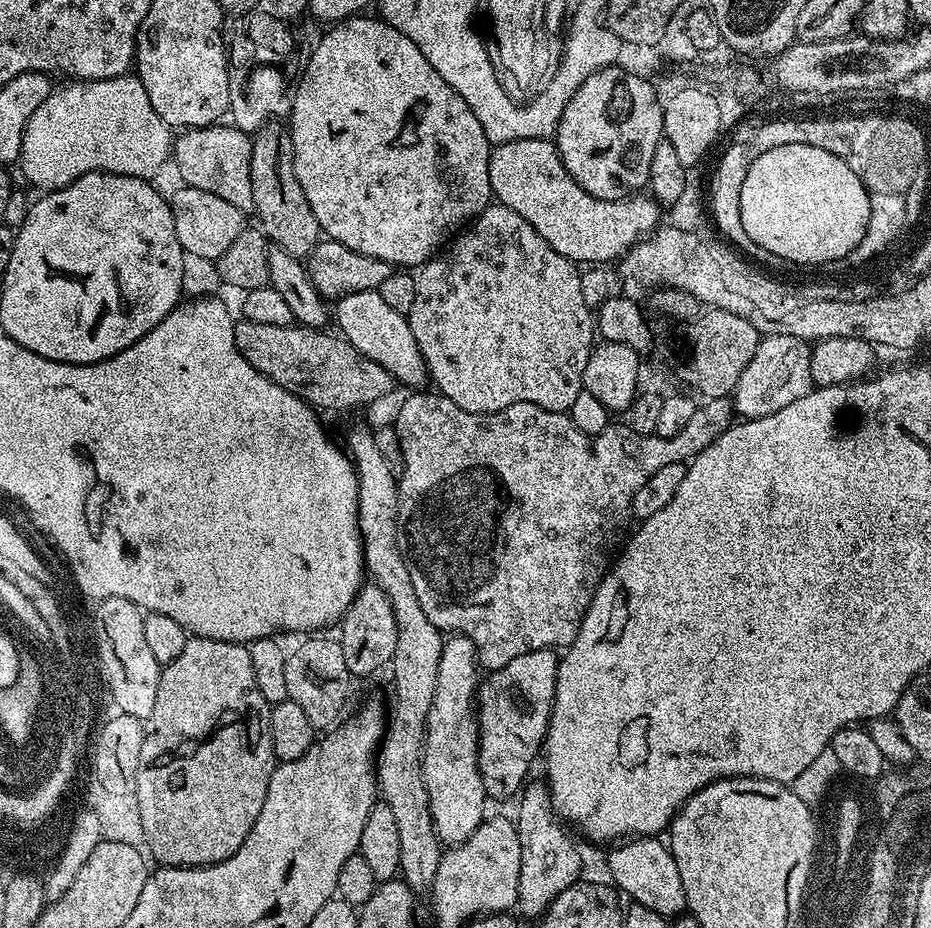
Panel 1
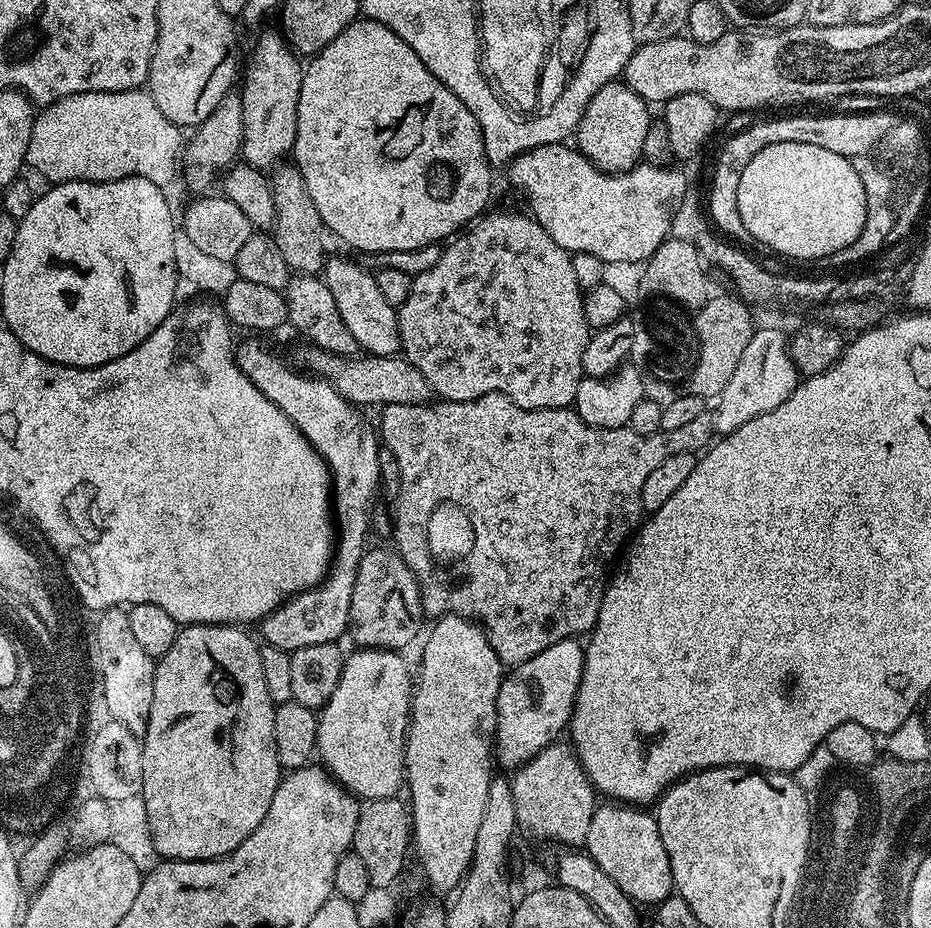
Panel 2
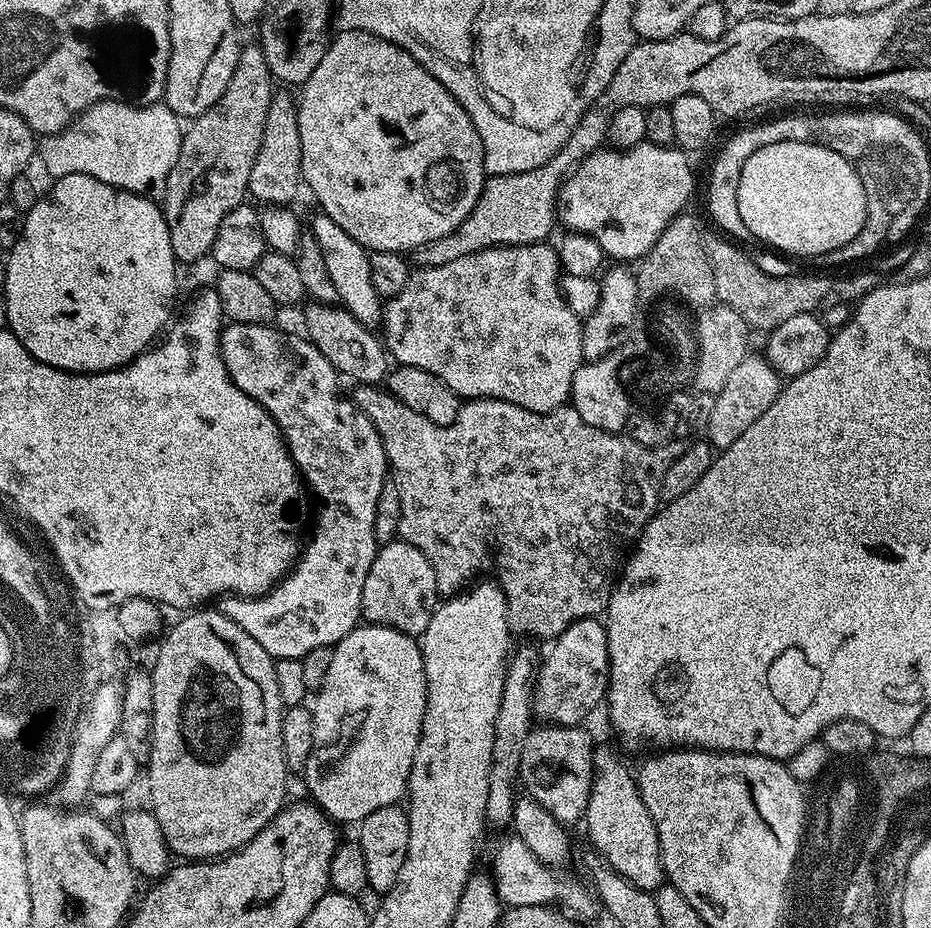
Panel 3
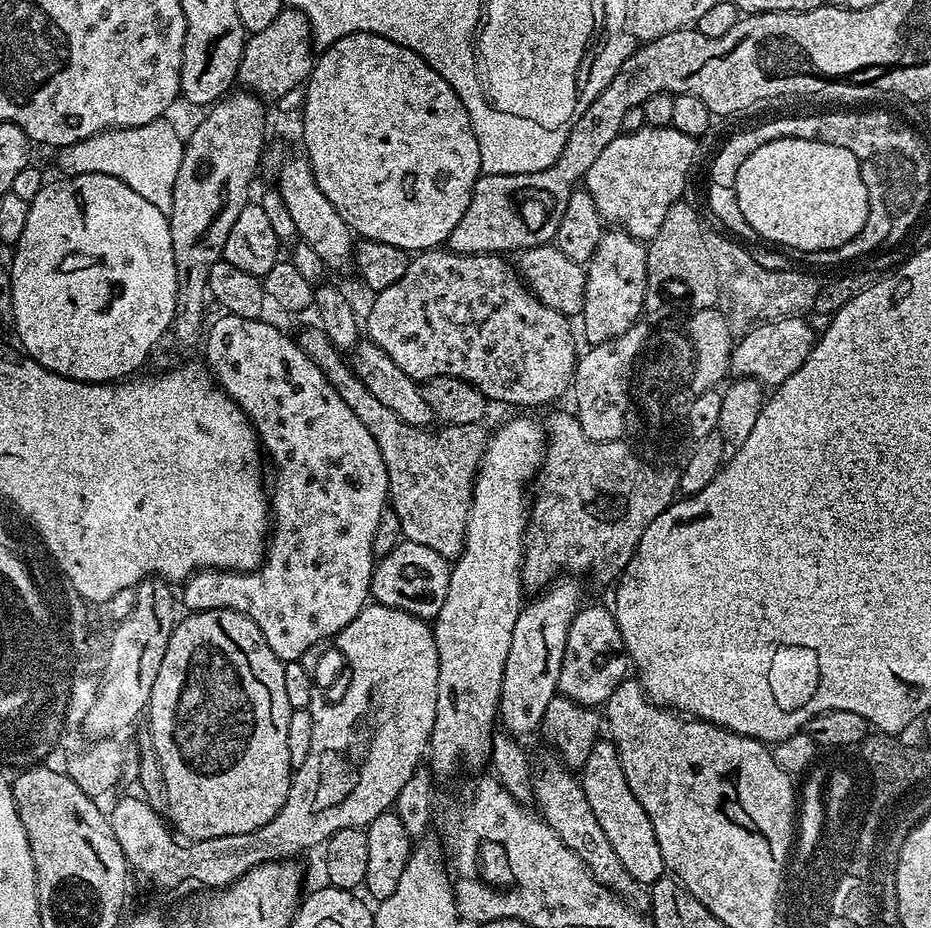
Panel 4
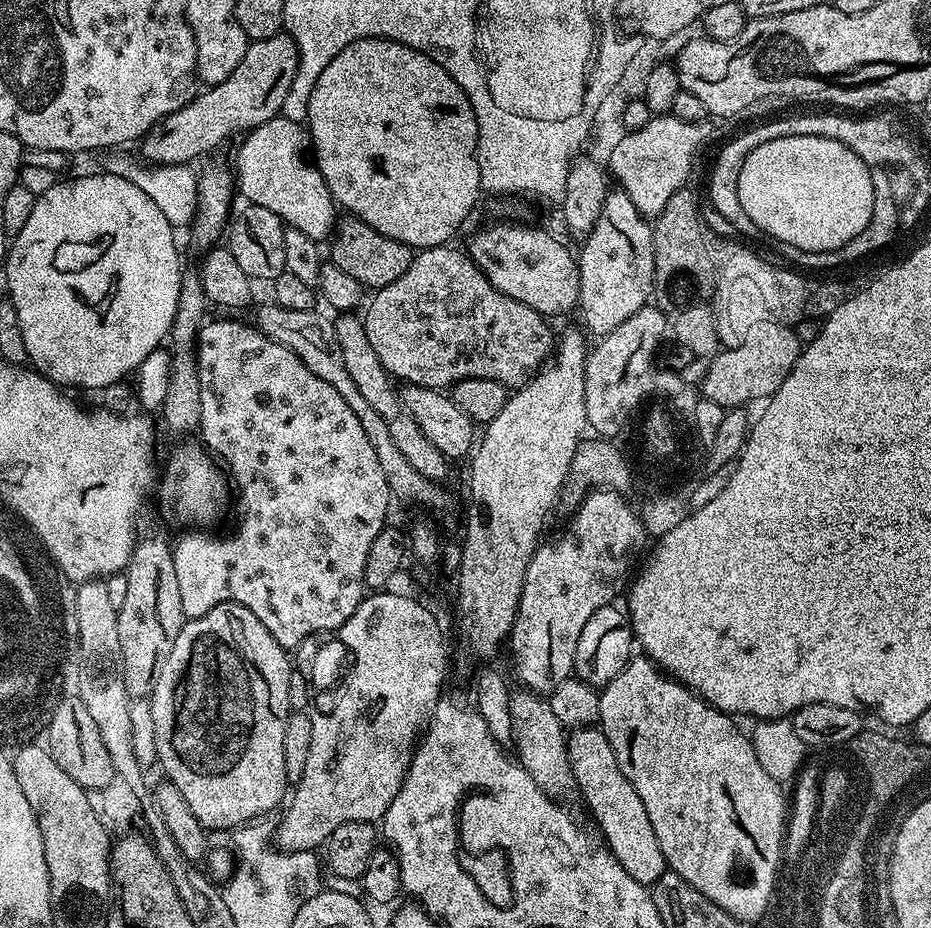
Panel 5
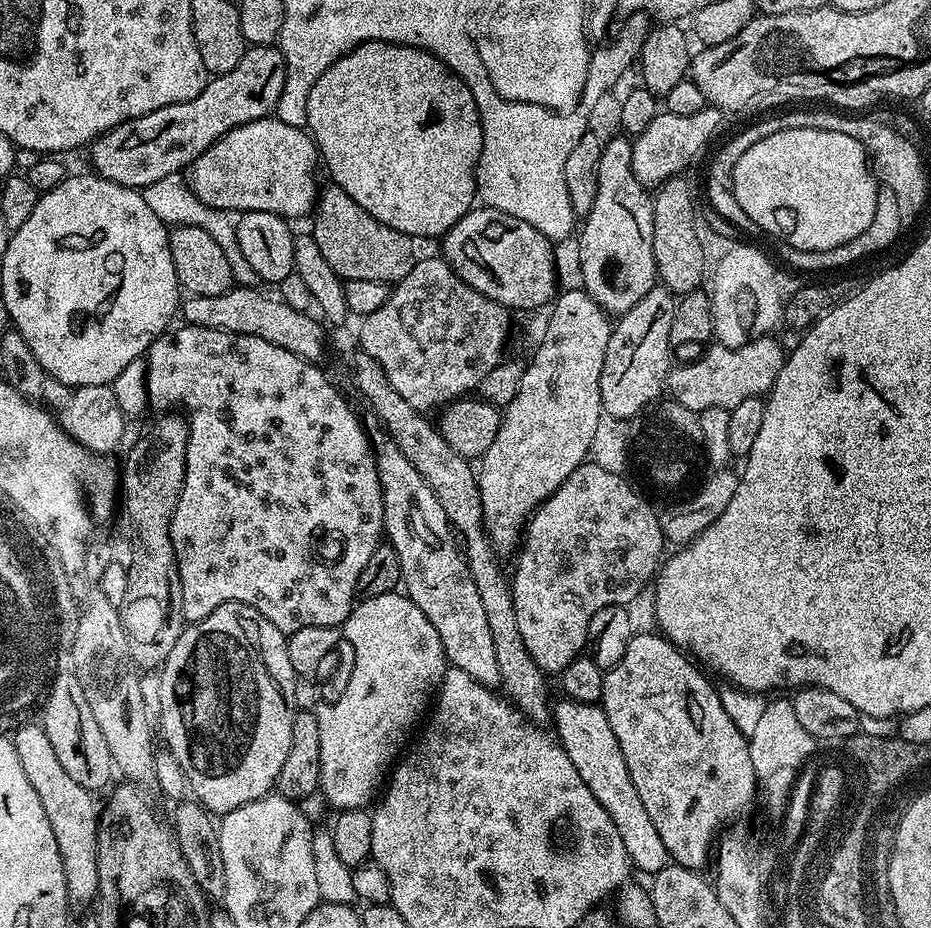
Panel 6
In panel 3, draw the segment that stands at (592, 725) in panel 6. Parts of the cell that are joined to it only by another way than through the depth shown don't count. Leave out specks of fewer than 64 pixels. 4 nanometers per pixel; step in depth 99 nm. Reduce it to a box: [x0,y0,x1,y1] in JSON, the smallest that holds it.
[586,746,666,893]

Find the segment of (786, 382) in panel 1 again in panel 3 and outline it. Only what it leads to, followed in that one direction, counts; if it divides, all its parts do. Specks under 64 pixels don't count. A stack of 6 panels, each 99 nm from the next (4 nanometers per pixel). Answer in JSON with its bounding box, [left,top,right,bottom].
[705,354,782,450]

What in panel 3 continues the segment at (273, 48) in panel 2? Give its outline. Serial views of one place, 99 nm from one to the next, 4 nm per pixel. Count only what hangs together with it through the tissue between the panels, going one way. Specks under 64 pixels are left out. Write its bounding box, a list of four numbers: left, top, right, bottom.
[248,91,302,206]

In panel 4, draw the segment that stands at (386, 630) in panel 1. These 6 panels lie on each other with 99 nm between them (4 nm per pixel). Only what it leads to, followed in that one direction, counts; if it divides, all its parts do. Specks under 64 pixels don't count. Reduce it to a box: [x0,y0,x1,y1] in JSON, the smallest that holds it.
[371,540,451,619]

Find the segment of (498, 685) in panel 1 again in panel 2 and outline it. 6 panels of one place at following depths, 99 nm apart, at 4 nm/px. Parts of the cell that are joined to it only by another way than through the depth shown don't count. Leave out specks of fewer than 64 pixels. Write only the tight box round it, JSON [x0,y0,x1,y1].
[494,638,585,770]

